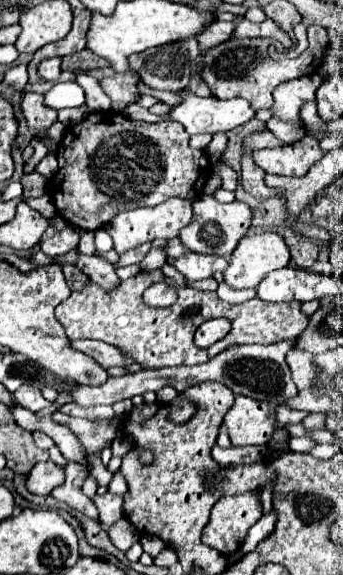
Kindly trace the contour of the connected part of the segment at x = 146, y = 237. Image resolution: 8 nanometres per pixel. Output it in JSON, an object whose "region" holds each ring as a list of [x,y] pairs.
{"region":[[[167,199],[165,203],[159,203],[155,207],[139,207],[131,211],[121,211],[107,223],[107,227],[103,225],[103,229],[113,237],[113,249],[117,253],[125,253],[127,249],[133,249],[157,237],[163,237],[163,239],[177,237],[177,231],[181,231],[181,227],[185,227],[191,217],[193,217],[193,211],[187,199]]]}

